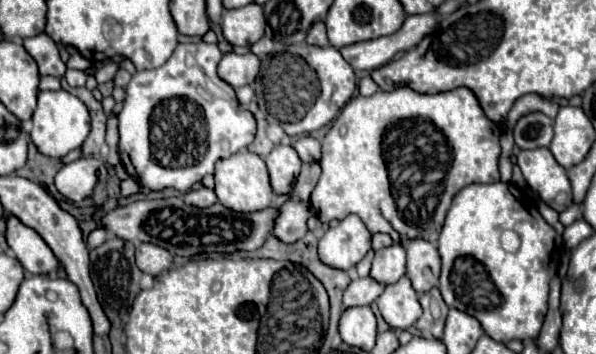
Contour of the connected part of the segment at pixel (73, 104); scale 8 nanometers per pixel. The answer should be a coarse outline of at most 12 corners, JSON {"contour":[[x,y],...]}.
{"contour":[[39,93],[29,133],[39,153],[61,159],[89,137],[83,101]]}

